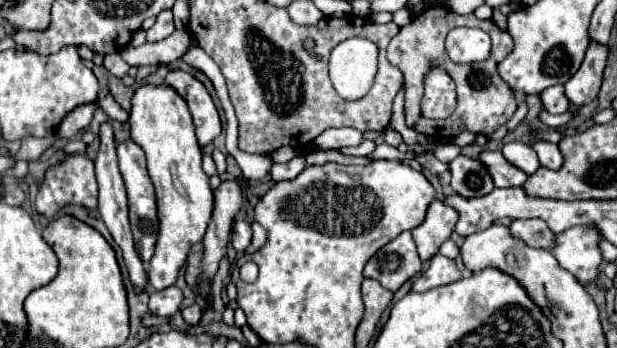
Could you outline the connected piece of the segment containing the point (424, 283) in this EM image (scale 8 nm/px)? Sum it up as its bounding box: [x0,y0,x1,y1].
[412,255,462,291]

